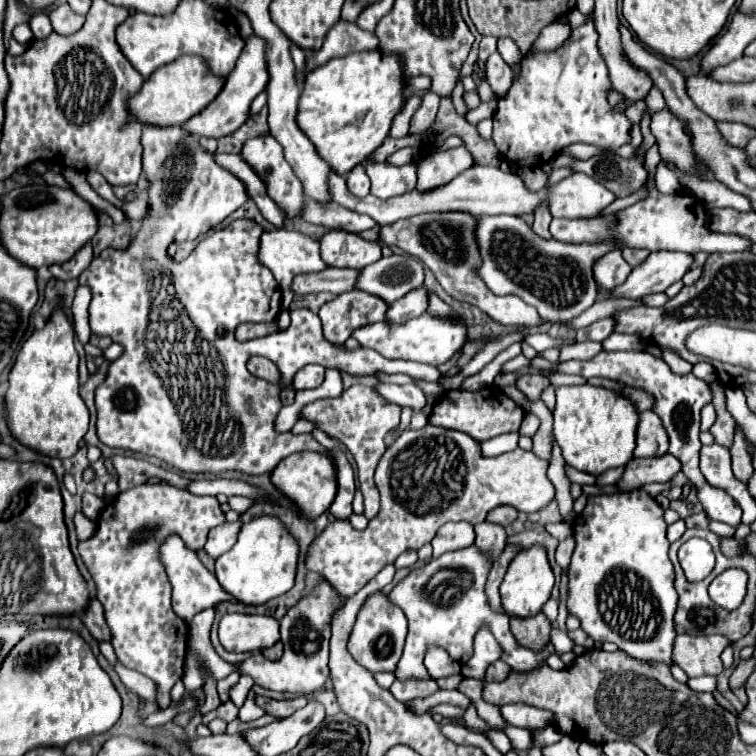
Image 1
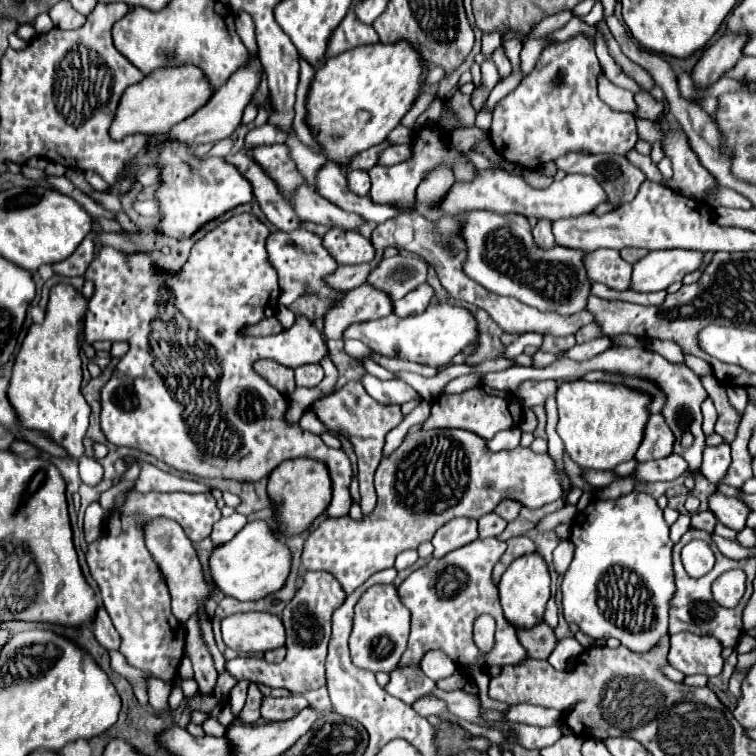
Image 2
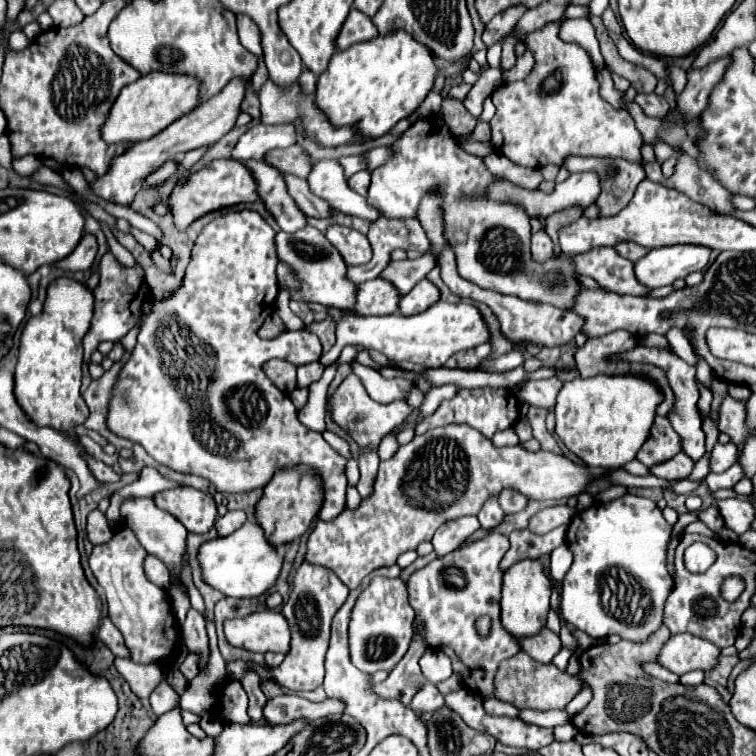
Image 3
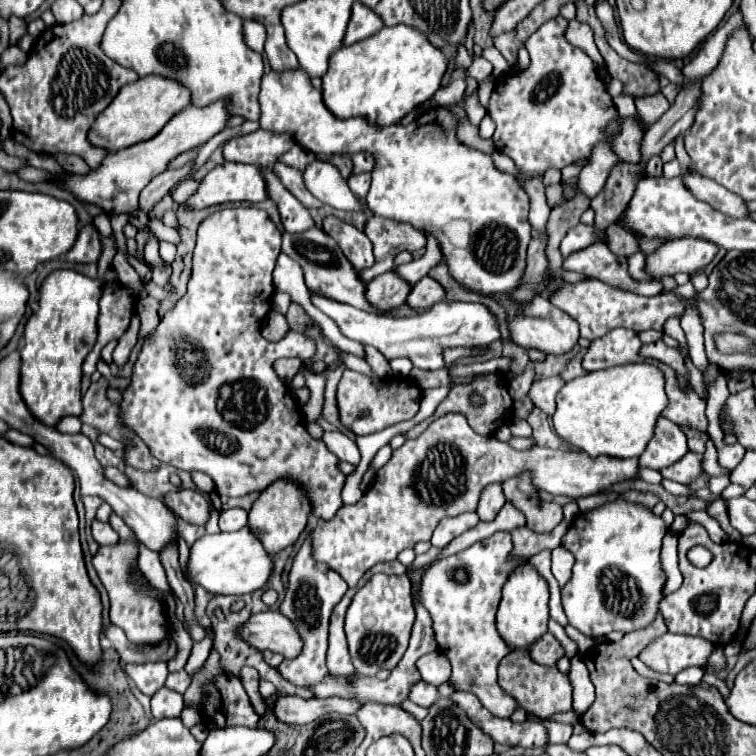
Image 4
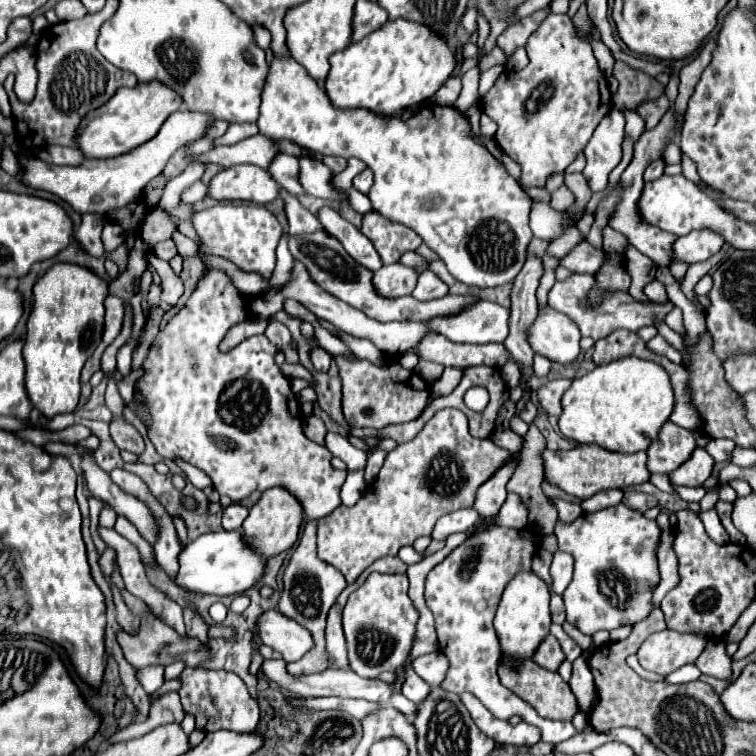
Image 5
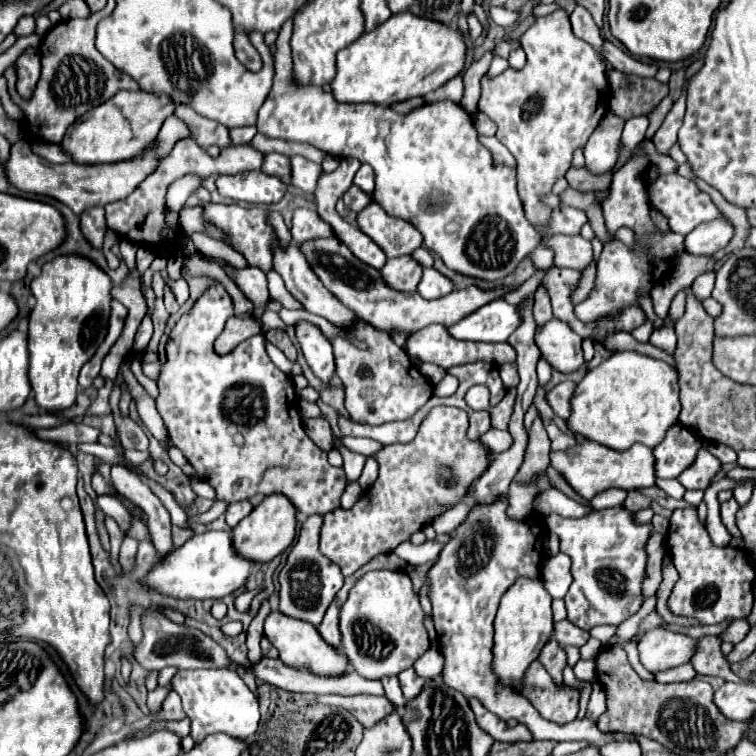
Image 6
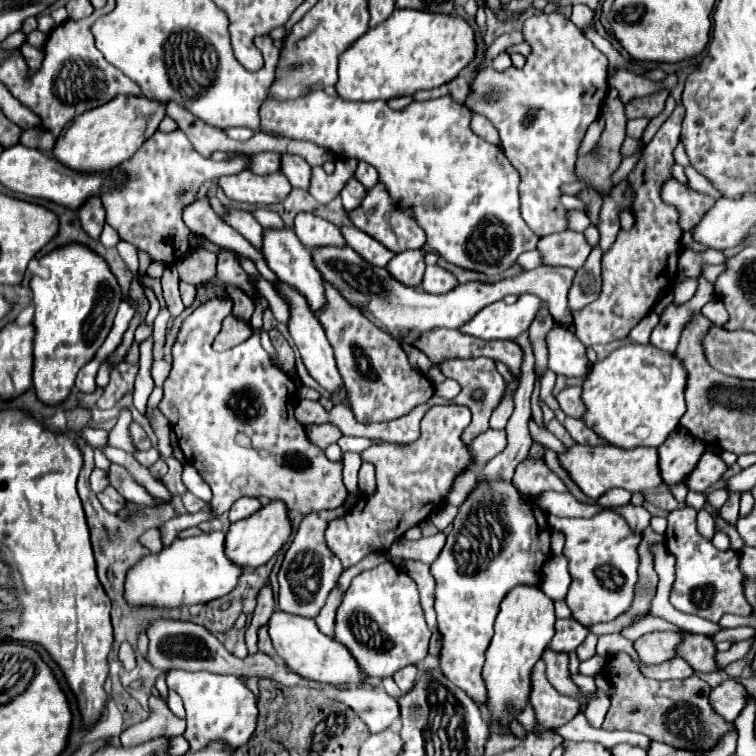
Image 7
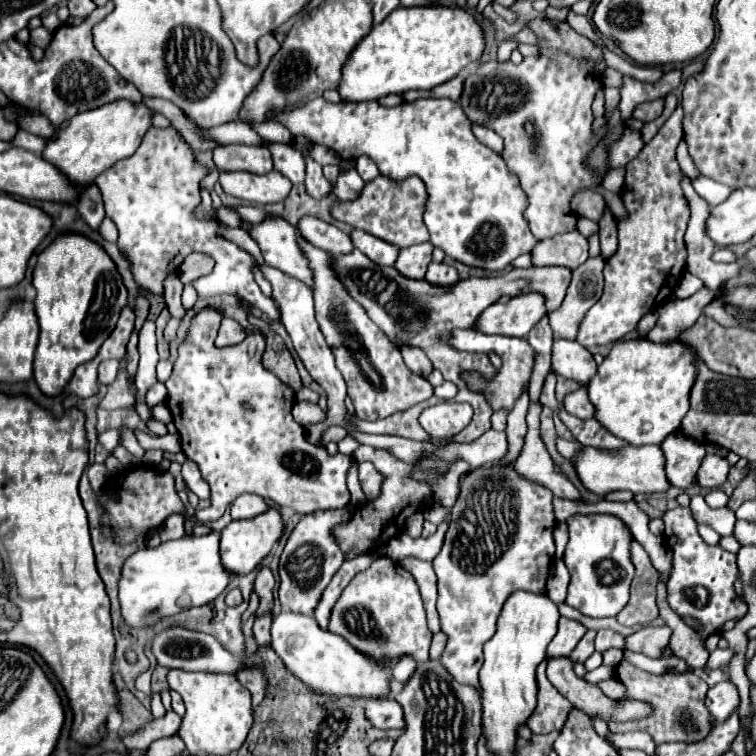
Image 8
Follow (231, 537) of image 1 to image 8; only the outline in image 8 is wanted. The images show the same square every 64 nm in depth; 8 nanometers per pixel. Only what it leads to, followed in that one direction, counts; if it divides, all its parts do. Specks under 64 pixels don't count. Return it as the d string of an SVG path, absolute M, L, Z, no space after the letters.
M242 494L238 496L232 506L230 506L230 514L232 520L242 520L242 518L254 518L262 512L268 510L268 504L264 502L264 498L256 496L256 494Z

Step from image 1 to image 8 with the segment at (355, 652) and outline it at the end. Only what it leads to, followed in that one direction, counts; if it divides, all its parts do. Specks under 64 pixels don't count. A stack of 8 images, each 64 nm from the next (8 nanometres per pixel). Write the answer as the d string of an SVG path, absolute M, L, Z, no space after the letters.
M386 556L376 558L368 570L354 576L332 610L330 630L344 636L358 652L380 660L380 664L394 664L402 656L412 656L418 664L428 660L432 632L426 624L418 584L410 572Z

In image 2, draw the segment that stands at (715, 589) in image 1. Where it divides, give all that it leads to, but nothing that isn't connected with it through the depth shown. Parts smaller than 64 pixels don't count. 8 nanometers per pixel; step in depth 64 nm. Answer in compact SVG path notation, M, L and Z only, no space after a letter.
M728 570L718 576L712 584L714 600L724 608L734 608L743 597L746 589L746 576L740 570Z

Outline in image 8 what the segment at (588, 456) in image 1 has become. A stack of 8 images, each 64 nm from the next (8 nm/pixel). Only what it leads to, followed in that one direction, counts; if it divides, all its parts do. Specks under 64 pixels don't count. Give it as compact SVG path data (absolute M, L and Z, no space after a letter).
M634 338L634 340L618 340L604 362L598 366L598 372L588 382L588 398L594 404L594 418L604 426L612 436L626 440L630 446L646 446L646 444L662 444L662 440L678 430L680 420L690 408L688 394L696 378L694 366L694 348L686 350L684 344L678 340L674 344L654 344L650 340Z

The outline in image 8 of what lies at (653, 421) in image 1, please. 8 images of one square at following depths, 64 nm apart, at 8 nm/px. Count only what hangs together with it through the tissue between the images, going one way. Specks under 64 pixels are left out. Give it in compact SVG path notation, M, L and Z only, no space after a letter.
M680 430L672 432L662 444L660 444L666 460L666 474L668 482L676 488L686 490L688 486L694 484L696 472L700 468L702 458L706 456L704 444L684 436Z

